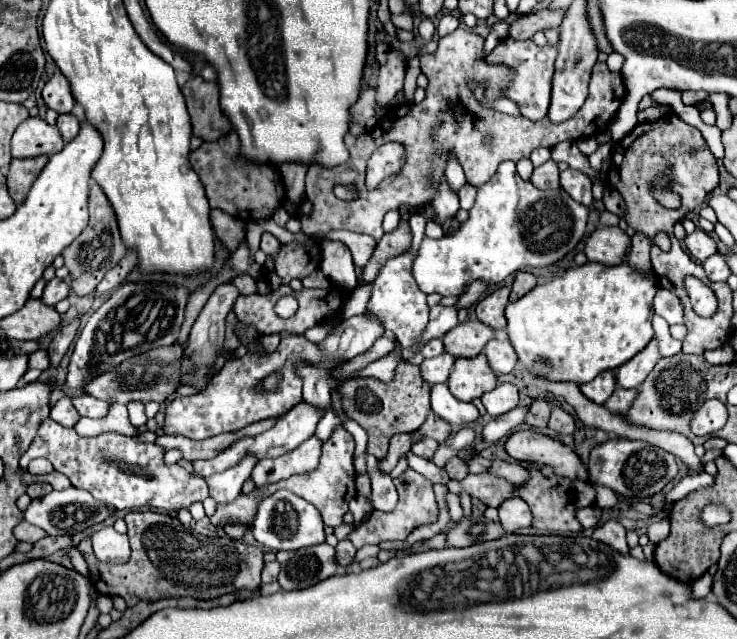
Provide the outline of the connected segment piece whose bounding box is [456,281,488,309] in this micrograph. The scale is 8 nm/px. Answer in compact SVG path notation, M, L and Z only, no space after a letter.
M474 281L474 283L466 289L466 293L462 293L460 299L456 301L456 309L464 309L464 307L474 305L486 291L488 291L486 285L480 285L480 281Z

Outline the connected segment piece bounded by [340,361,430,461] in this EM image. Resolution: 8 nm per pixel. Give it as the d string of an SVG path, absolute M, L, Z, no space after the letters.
M408 361L398 363L396 375L388 383L376 377L350 379L344 385L340 385L340 393L344 413L368 433L366 453L372 453L378 461L386 457L388 441L392 435L416 431L430 411L430 385L426 385L426 381L422 379L420 369Z

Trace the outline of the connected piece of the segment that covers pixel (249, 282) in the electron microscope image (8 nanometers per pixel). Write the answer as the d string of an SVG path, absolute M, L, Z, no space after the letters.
M248 275L236 277L232 283L240 289L240 295L248 295L248 293L254 293L256 291L256 281L252 277L248 277Z

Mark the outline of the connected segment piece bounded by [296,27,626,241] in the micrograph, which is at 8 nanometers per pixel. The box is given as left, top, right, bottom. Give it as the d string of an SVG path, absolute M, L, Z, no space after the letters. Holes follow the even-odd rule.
M456 29L450 35L442 37L438 41L436 53L420 53L420 69L428 77L428 91L426 99L422 103L402 103L390 113L384 115L374 125L374 133L366 133L360 137L354 137L346 133L344 141L350 151L350 159L336 167L322 167L318 163L310 163L306 173L306 193L310 193L310 199L306 199L298 207L298 219L302 225L304 235L320 235L324 237L328 231L334 229L348 229L354 233L366 233L372 235L376 241L382 239L382 217L386 211L400 207L402 203L408 203L412 207L420 207L424 203L430 203L436 195L436 187L440 177L444 175L446 159L448 155L456 155L460 165L464 167L466 179L470 185L484 185L498 169L502 161L520 161L522 157L530 157L530 153L538 147L554 147L560 141L574 141L580 137L596 137L602 131L608 131L610 121L616 117L618 107L624 101L626 87L622 81L622 75L618 71L610 71L606 63L596 63L590 75L590 93L586 103L580 107L580 111L562 123L552 123L548 117L542 121L530 121L526 117L512 117L504 113L496 113L492 109L484 109L478 105L478 101L472 99L470 89L466 83L470 79L486 79L488 89L486 97L498 99L502 97L500 89L508 85L508 69L504 65L484 65L482 55L484 39L468 29ZM436 127L436 135L430 137L430 129ZM486 137L492 137L492 143L486 141ZM398 141L406 149L406 163L402 165L400 173L386 177L378 183L376 189L366 189L364 185L364 169L366 161L372 155L374 149L378 149L384 143ZM356 181L360 189L360 197L356 201L340 201L334 197L332 187L336 183L350 183Z

